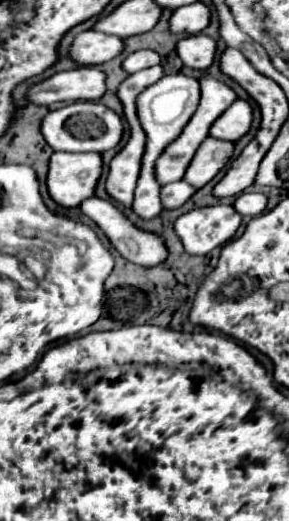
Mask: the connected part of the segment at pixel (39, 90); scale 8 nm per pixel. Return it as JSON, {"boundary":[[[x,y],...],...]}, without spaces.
{"boundary":[[[96,66],[58,72],[30,88],[28,98],[34,104],[52,104],[62,100],[98,100],[106,94],[106,76]]]}

